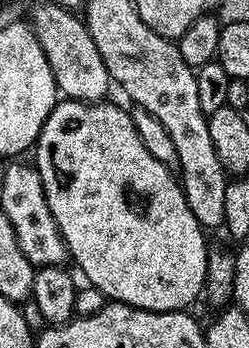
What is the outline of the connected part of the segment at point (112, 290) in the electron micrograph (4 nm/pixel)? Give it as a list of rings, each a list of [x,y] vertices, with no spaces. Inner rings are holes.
[[[70,100],[56,101],[53,112],[45,120],[45,124],[39,133],[39,139],[33,147],[33,165],[39,171],[41,184],[45,188],[45,200],[49,200],[49,212],[53,212],[53,220],[57,220],[57,228],[61,236],[67,241],[67,252],[70,261],[79,265],[78,273],[84,274],[86,281],[95,286],[104,296],[113,302],[124,302],[127,306],[136,306],[142,310],[153,312],[186,311],[195,301],[200,301],[205,284],[205,264],[207,263],[208,235],[199,225],[197,216],[189,208],[189,204],[183,195],[183,187],[180,179],[173,173],[172,167],[166,166],[145,148],[142,137],[138,135],[134,127],[134,120],[130,113],[119,106],[114,106],[111,100],[102,102],[72,102]]]

